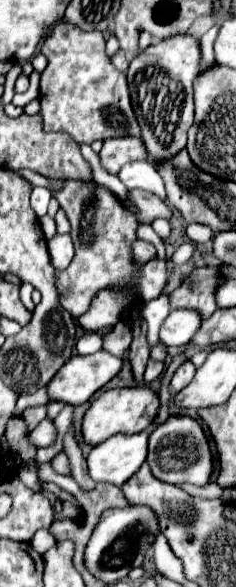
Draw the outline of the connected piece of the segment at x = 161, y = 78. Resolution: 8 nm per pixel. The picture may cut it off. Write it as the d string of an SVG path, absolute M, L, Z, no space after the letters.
M176 35L150 45L136 55L126 73L132 109L142 129L142 141L148 149L152 163L172 159L186 147L186 133L194 121L192 81L200 73L200 47L198 39L190 35Z

